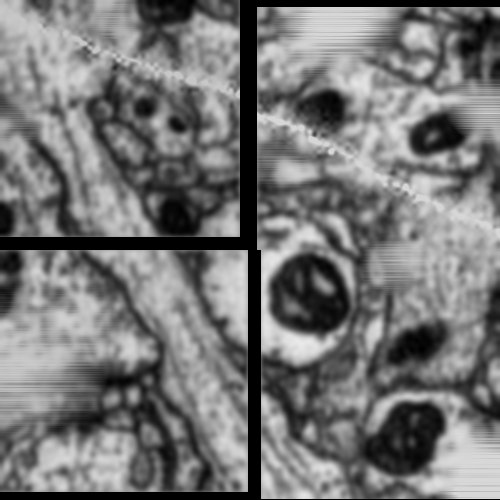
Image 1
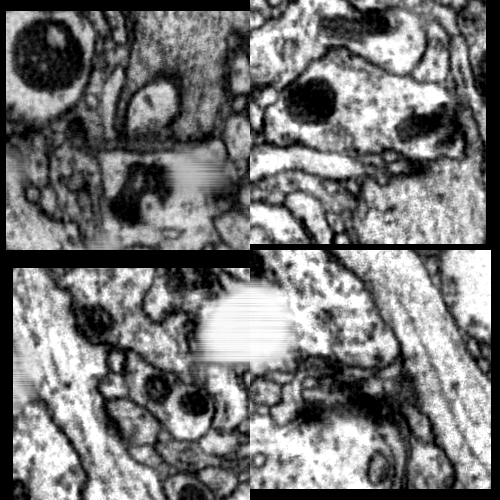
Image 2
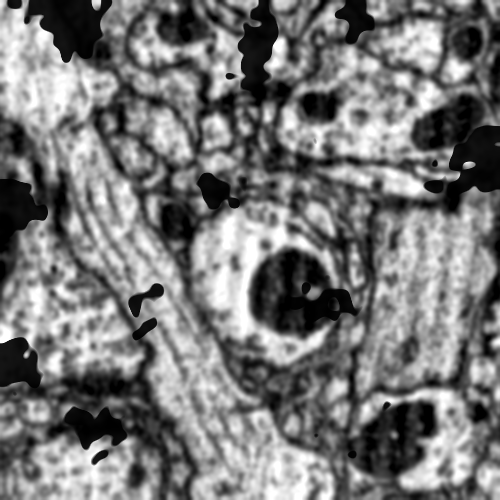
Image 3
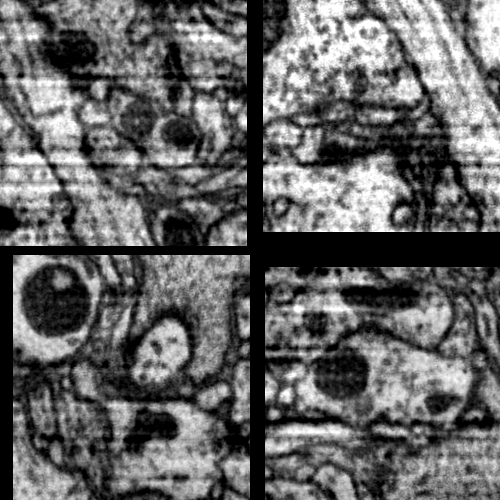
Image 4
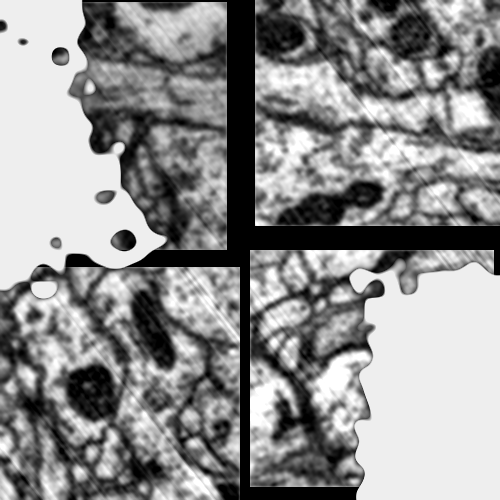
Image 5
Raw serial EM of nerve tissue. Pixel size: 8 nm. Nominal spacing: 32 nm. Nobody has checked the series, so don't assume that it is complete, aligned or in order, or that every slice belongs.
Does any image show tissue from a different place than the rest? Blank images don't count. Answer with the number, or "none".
none

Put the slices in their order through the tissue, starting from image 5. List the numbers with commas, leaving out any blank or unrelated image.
5, 4, 2, 1, 3

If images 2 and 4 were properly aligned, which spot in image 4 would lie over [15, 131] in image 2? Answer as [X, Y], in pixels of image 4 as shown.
[23, 375]

